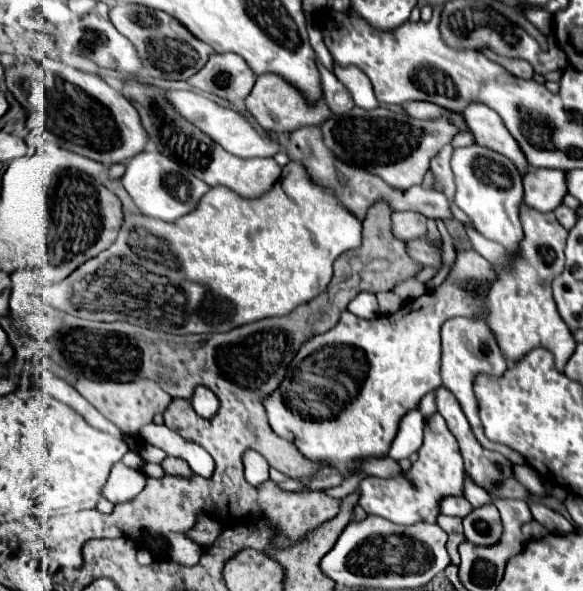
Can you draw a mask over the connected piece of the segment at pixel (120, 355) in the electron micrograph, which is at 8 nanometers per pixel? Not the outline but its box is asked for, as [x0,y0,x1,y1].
[42,202,422,574]

